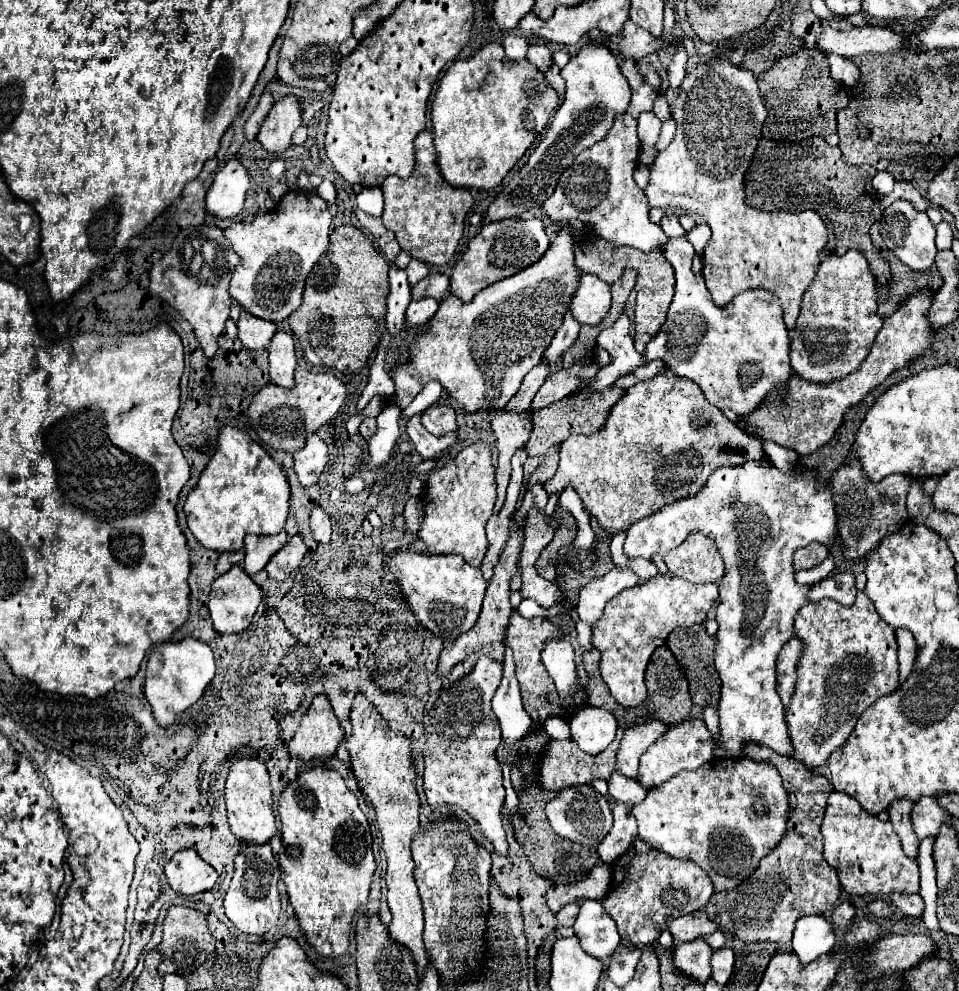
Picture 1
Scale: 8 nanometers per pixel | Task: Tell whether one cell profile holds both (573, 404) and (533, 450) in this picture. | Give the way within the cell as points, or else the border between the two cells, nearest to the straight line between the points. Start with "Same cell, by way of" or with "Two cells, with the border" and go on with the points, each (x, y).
Same cell, by way of (539, 448)

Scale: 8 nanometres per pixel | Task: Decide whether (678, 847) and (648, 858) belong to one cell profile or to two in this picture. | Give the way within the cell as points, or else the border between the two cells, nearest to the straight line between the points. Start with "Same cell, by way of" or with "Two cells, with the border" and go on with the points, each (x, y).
Two cells, with the border (637, 836), (643, 839), (644, 843), (647, 843), (650, 847), (663, 851), (674, 859), (688, 860), (699, 865), (710, 876), (711, 886), (715, 892)

